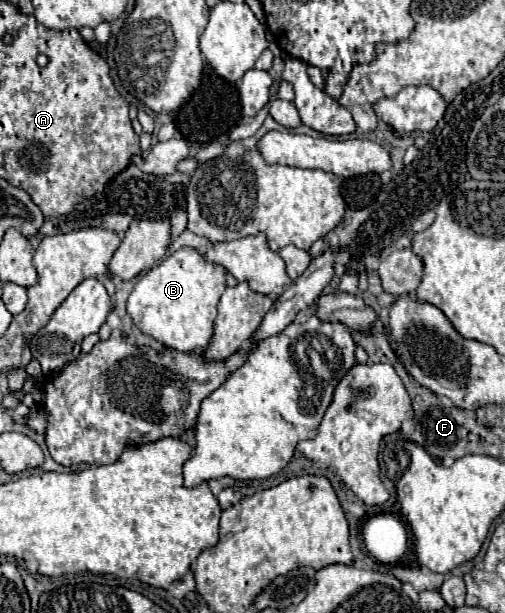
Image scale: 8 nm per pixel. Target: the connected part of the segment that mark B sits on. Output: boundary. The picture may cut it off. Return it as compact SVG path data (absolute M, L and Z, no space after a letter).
M180 248L162 264L152 266L128 298L128 314L146 336L178 352L204 350L212 338L216 304L226 288L226 268L206 262L194 248Z

